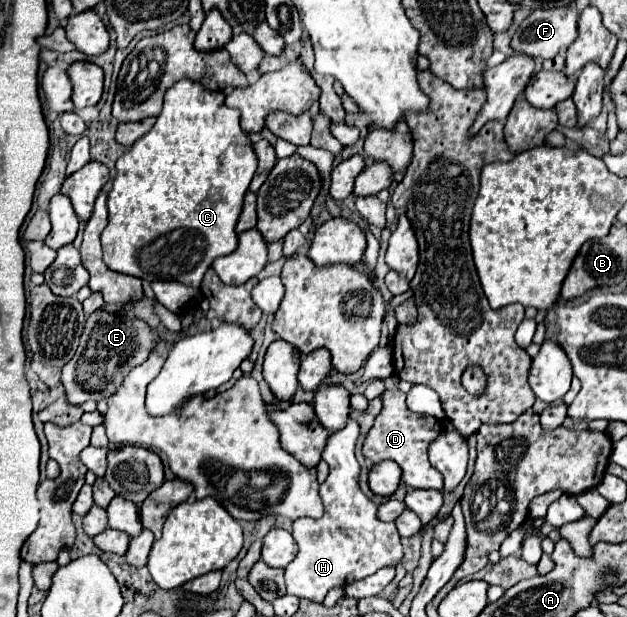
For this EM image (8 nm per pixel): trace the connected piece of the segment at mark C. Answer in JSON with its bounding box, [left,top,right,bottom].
[102,80,258,290]

